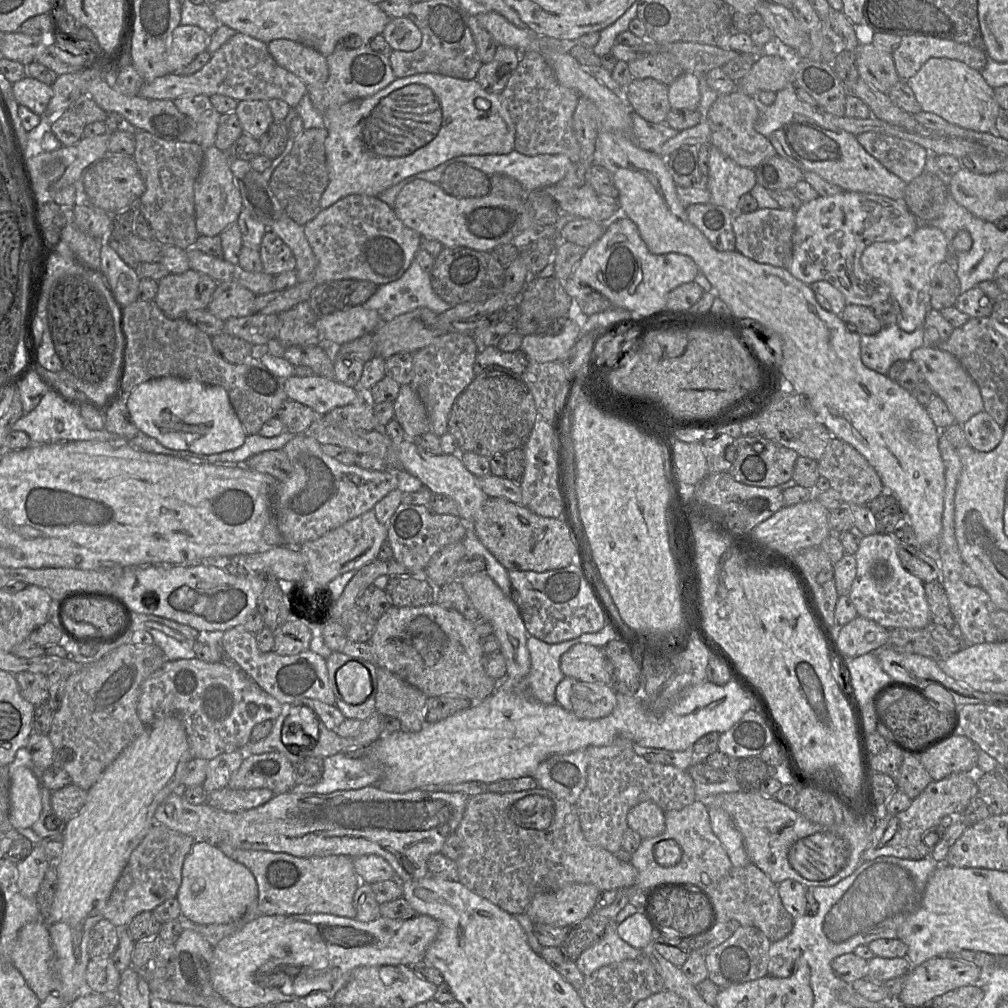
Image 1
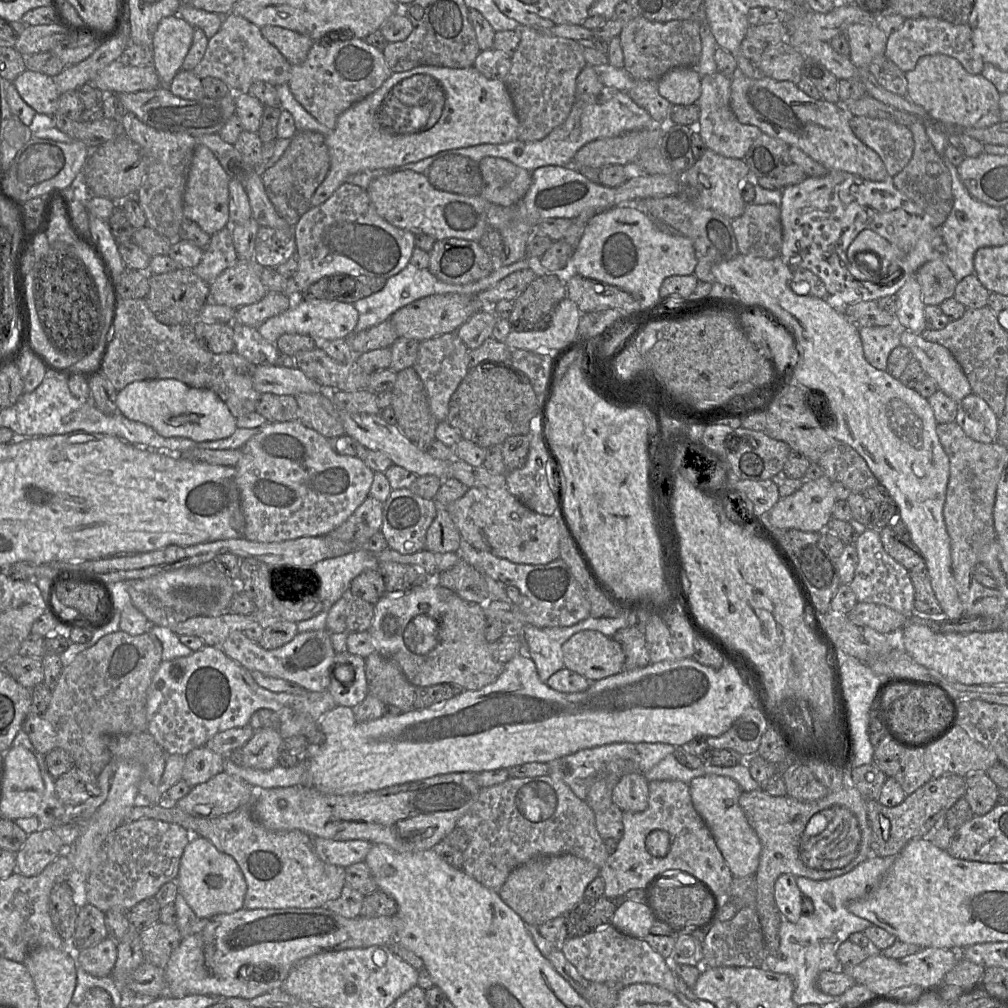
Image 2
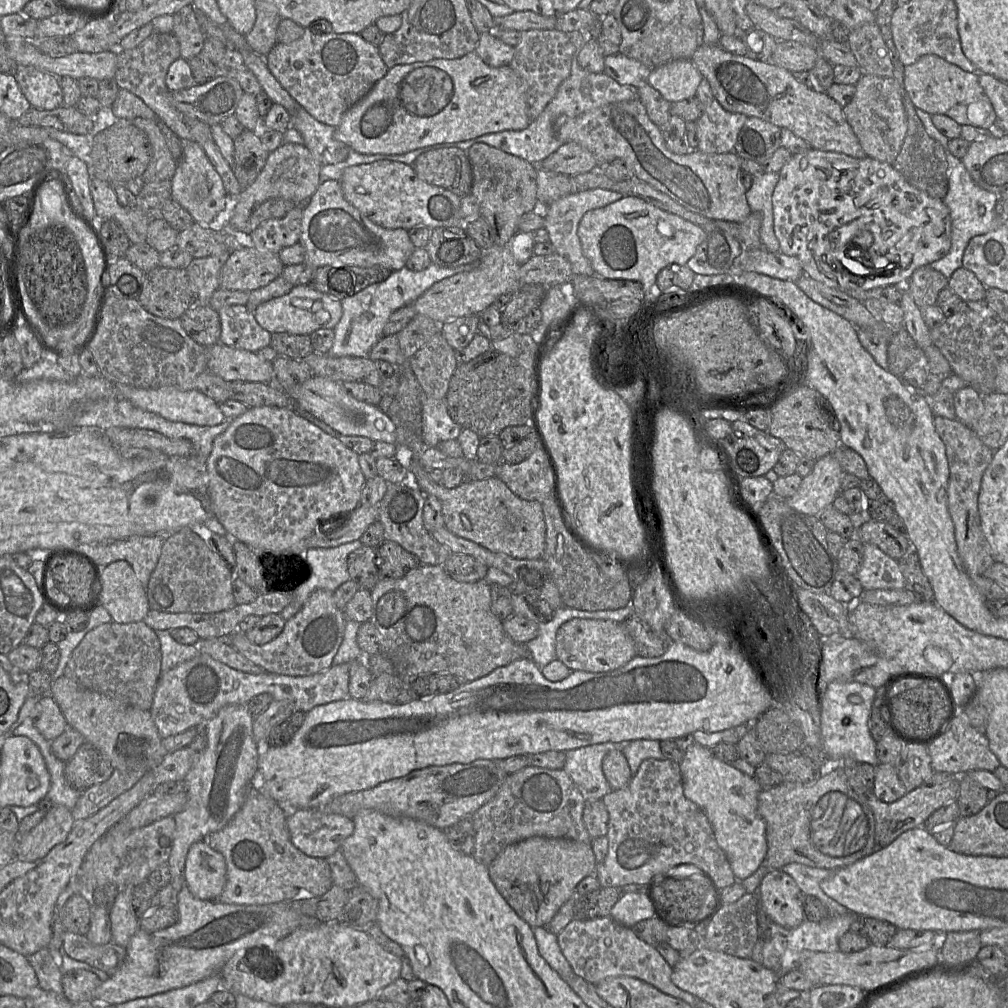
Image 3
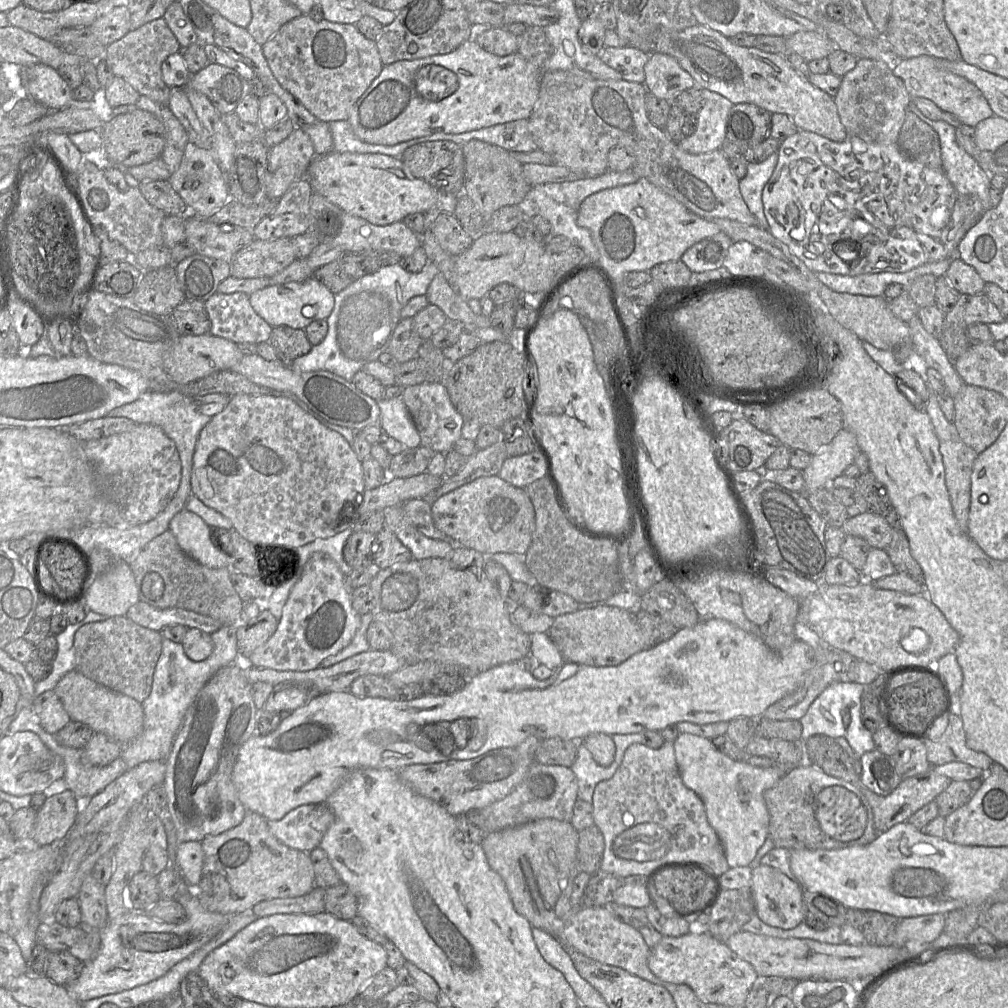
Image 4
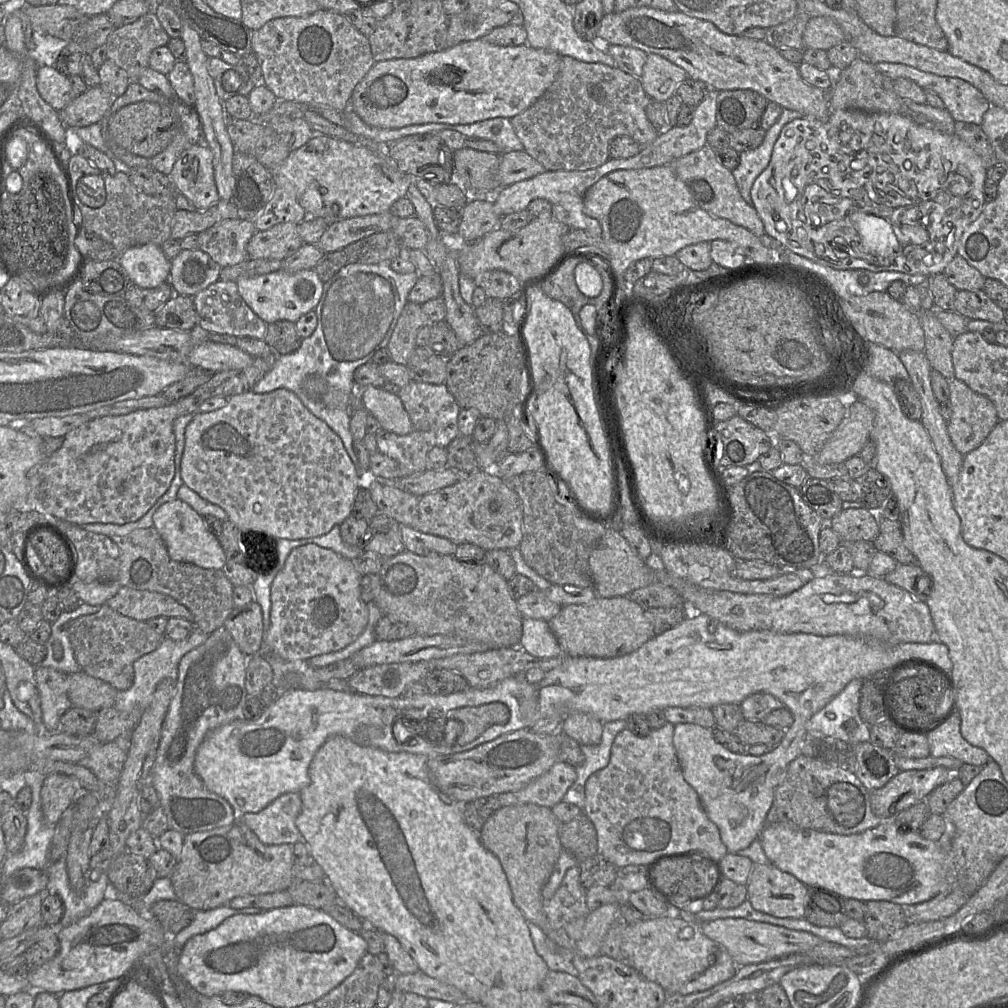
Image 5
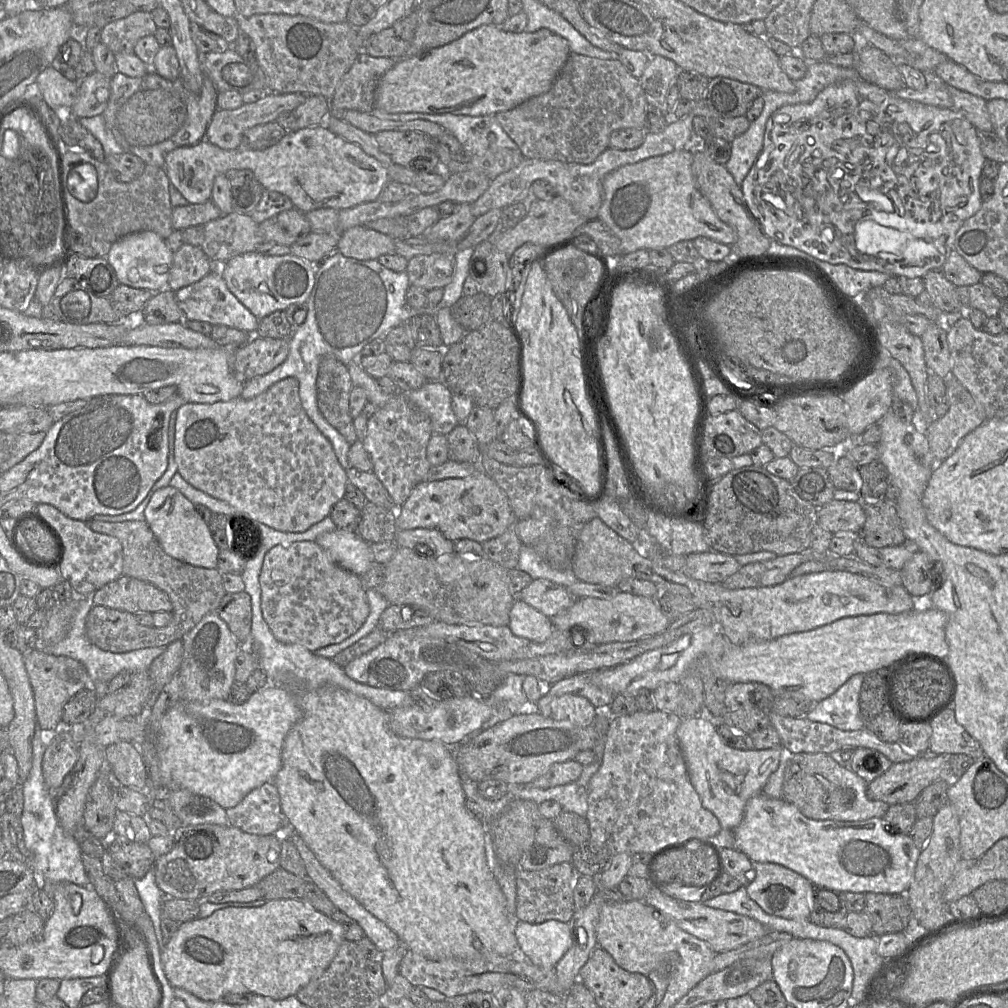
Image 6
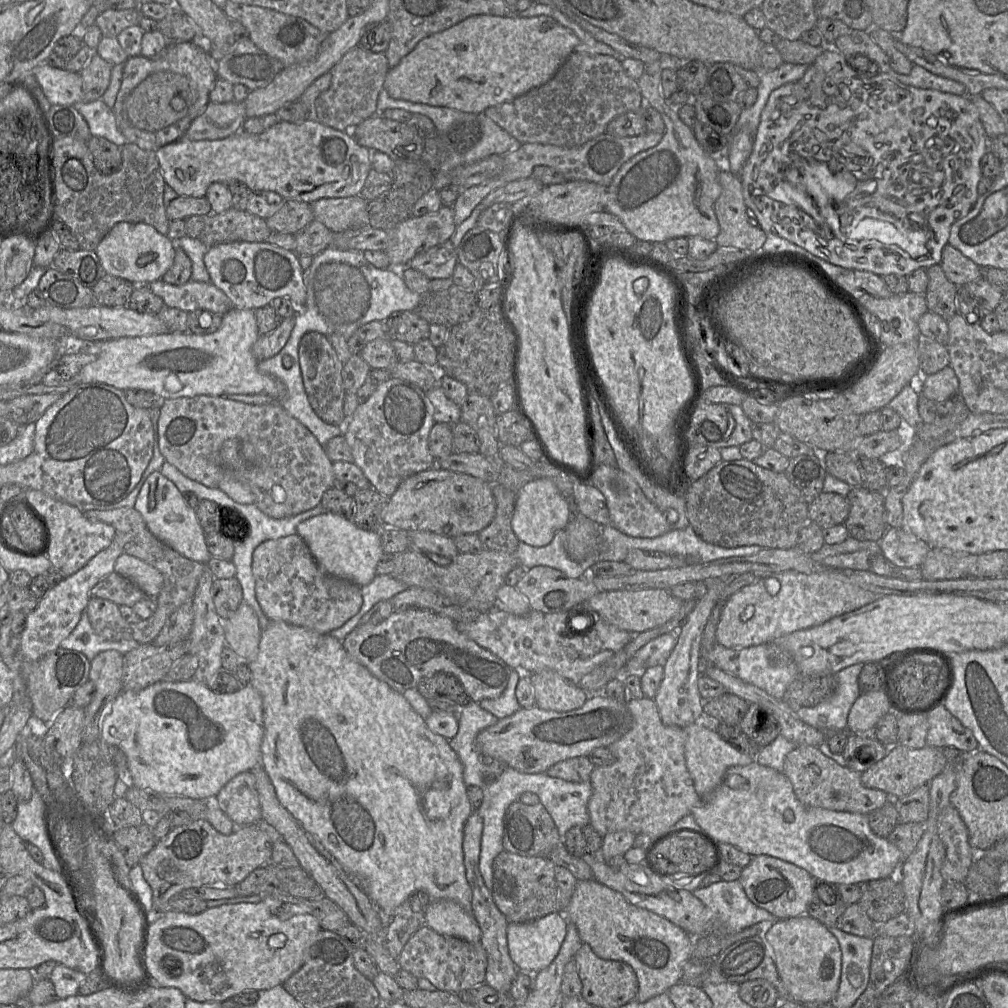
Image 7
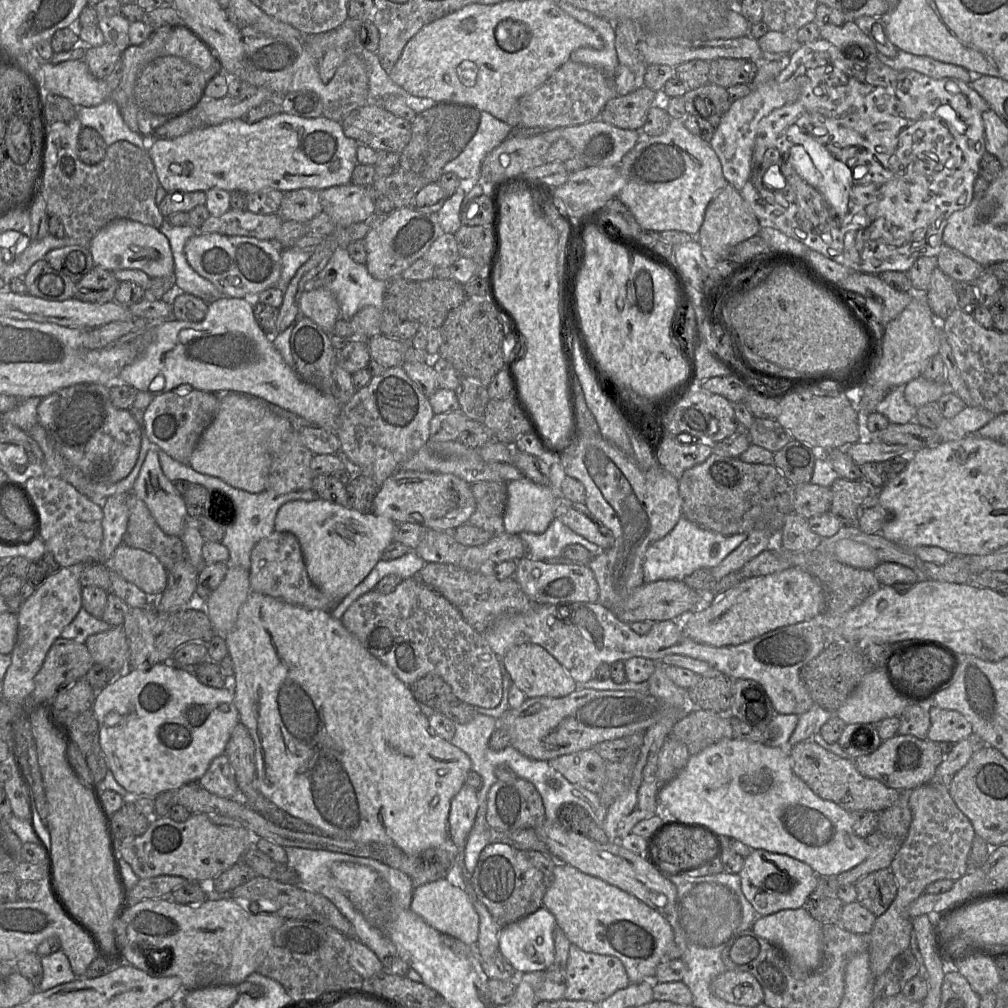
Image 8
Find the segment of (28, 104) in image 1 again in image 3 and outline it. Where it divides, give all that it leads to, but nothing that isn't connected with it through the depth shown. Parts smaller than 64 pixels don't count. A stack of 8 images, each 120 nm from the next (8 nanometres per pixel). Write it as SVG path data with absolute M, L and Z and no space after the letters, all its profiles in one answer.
M18 66L13 76L31 107L53 110L63 105L60 80L54 74L33 66Z

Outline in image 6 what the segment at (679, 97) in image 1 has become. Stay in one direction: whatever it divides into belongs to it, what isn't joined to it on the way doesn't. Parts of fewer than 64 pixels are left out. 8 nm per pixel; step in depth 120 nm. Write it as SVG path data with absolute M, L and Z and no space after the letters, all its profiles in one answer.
M649 55L649 62L639 78L648 104L666 113L666 97L670 87L676 84L680 70L671 59L661 55Z

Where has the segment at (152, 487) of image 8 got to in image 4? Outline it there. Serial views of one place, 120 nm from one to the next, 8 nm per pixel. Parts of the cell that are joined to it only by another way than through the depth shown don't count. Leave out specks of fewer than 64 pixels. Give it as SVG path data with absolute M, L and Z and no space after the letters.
M181 510L170 520L168 530L193 560L209 568L230 568L230 556L211 541L209 526L195 513Z

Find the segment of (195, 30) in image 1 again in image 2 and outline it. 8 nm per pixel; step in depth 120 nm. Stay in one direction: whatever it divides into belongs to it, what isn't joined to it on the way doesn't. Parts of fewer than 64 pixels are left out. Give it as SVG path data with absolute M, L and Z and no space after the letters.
M179 16L163 18L153 35L152 65L162 87L169 87L182 69L193 40L193 27Z

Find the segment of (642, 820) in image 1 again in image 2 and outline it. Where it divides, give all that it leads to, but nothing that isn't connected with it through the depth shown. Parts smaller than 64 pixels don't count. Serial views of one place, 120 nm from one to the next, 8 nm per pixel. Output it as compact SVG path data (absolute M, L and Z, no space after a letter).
M638 771L623 775L613 789L613 802L622 810L640 812L648 805L648 780Z

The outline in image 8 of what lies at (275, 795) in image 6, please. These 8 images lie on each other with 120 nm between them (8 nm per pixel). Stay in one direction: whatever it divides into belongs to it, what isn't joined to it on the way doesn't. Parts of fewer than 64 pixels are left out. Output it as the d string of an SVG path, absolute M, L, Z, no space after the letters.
M225 753L212 760L199 782L209 792L224 798L232 798L240 791L235 772Z

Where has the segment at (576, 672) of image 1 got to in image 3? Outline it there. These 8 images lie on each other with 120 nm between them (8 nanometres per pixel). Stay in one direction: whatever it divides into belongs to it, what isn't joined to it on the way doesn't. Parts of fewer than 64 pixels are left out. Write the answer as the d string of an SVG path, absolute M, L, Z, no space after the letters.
M572 619L556 633L556 656L571 671L591 673L619 669L637 656L634 642L623 623L611 620Z

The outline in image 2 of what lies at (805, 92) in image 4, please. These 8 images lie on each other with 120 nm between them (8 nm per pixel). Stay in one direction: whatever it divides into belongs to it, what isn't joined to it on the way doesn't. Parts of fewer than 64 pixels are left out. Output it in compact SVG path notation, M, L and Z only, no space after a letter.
M740 71L730 80L730 106L739 122L756 126L761 132L783 141L788 146L799 148L828 171L844 171L870 181L893 178L889 176L879 155L854 134L849 122L850 115L842 104L813 99L790 81L777 81L766 76L752 79Z

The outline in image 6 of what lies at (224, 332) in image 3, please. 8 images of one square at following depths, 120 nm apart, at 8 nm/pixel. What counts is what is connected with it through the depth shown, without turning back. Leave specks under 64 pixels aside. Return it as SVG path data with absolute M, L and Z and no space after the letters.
M209 273L198 282L175 291L175 297L183 311L184 319L207 322L212 326L225 325L249 334L256 334L259 327L259 319L229 290L219 273Z

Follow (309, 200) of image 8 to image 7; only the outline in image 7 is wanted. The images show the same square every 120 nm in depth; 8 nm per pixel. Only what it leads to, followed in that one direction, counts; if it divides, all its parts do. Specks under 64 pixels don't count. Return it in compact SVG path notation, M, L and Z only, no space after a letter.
M285 200L280 209L266 219L272 232L295 235L314 220L311 205L306 202Z

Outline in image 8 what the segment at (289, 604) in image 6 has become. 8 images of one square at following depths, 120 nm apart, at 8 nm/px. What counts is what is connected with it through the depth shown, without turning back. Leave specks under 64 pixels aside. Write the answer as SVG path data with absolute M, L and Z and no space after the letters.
M274 531L259 540L250 553L251 591L306 609L331 612L337 601L322 593L310 580L298 539L289 532Z

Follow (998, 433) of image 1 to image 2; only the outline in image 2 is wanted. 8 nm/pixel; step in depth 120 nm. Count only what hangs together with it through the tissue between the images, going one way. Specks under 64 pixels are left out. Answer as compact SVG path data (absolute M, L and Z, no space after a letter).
M971 393L958 404L956 422L975 441L994 443L998 436L998 416L979 395Z

